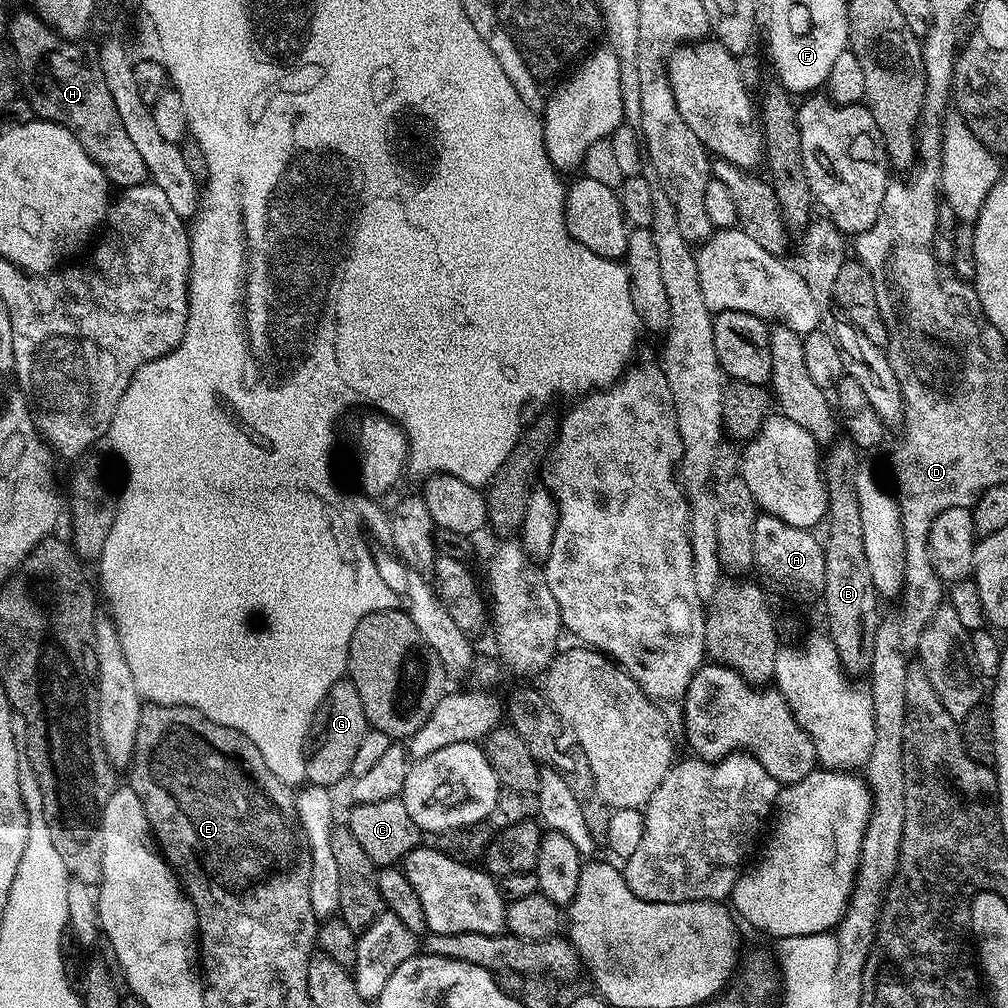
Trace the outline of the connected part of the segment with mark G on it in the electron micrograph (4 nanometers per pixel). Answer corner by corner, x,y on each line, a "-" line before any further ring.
342,678
330,686
326,698
322,698
320,709
312,721
310,751
306,756
306,780
309,785
331,789
339,780
349,779
354,757
362,738
370,731
366,710
362,710
362,698
354,690
354,682

